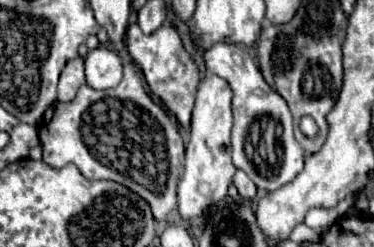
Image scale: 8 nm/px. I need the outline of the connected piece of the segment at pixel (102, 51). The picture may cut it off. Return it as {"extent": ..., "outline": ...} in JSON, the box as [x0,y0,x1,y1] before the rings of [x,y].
{"extent":[85,46,123,90],"outline":[[[99,46],[85,56],[85,80],[95,90],[109,90],[121,82],[123,66],[115,50]]]}

